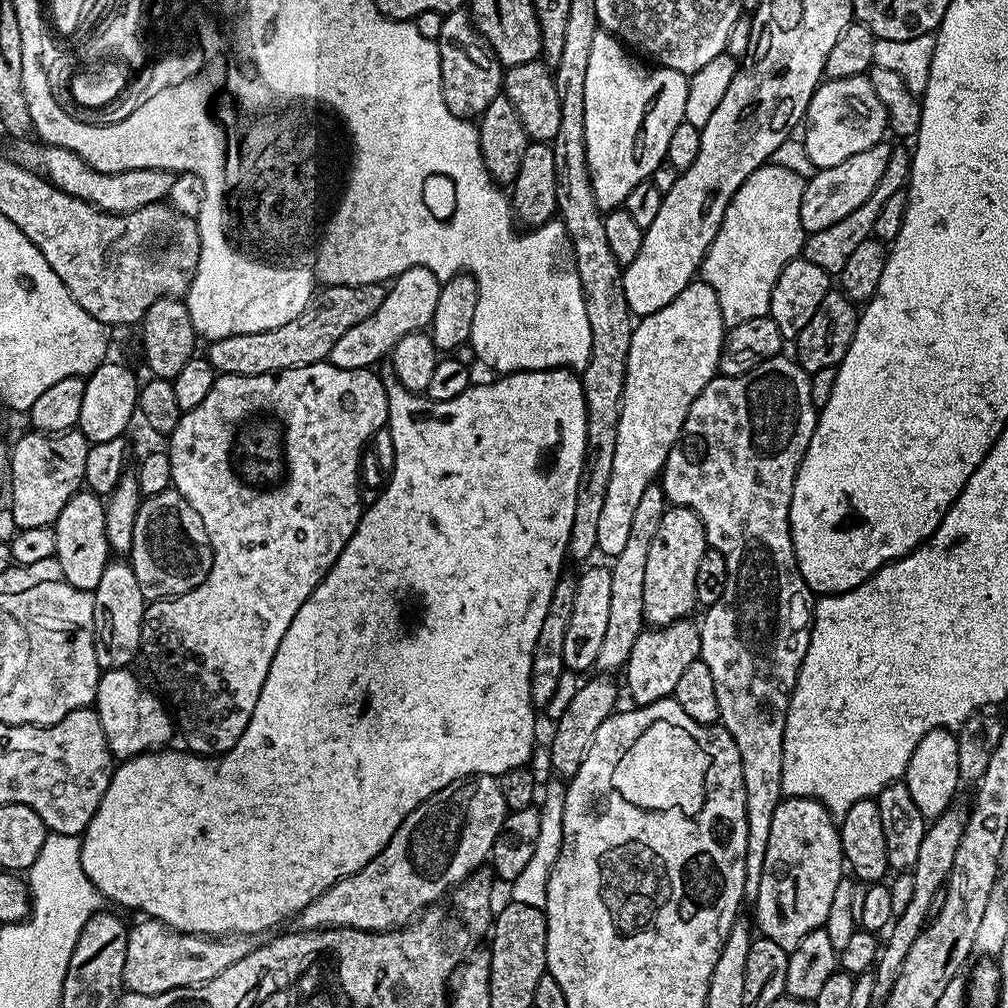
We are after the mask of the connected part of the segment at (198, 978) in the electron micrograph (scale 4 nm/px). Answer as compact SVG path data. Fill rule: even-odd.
M140 920L129 927L123 966L125 989L134 993L160 994L205 984L256 947L255 939L246 934L234 934L229 938L194 936L173 932L160 920Z

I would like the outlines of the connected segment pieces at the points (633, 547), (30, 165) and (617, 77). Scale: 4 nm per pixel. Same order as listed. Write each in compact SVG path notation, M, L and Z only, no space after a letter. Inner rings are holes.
M654 482L646 486L630 525L626 547L622 550L622 554L618 554L611 561L610 615L606 617L606 635L602 638L602 646L598 650L595 662L595 667L601 673L616 674L619 668L621 671L627 665L630 650L634 650L634 642L638 642L638 634L645 631L642 585L646 578L646 558L650 554L650 542L654 542L654 534L658 534L662 514L669 506L664 489L659 483Z
M20 138L15 141L6 155L18 166L36 172L49 180L54 187L70 194L74 198L82 198L86 203L101 208L104 212L133 212L142 206L167 201L172 195L173 173L166 170L143 168L142 170L126 170L125 172L99 172L94 170L70 150L62 146L28 141Z
M599 30L594 34L594 42L590 45L590 63L588 69L586 69L586 162L588 163L588 173L590 174L590 182L594 190L596 205L602 210L621 207L626 194L630 194L630 190L634 190L634 186L638 186L638 182L649 179L652 171L659 164L665 163L668 155L668 147L670 146L670 138L674 134L674 129L684 121L686 94L688 93L688 76L678 70L670 70L669 68L661 68L659 66L643 68L639 62L641 63L612 33Z

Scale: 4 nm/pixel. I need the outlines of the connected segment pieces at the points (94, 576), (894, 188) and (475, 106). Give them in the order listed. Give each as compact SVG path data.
M89 490L75 492L62 506L62 514L58 514L56 523L56 555L54 559L62 566L62 574L66 574L66 582L78 590L95 592L102 570L110 563L110 549L106 538L105 501Z
M898 146L893 147L890 162L886 162L886 171L883 172L878 186L874 186L874 194L870 194L870 198L866 198L866 202L862 202L862 206L858 206L858 210L854 210L854 214L846 214L846 218L842 218L842 222L834 222L834 226L826 226L826 230L807 233L802 245L803 259L814 262L814 266L822 266L822 270L826 270L830 274L840 273L842 266L846 266L846 261L850 258L852 251L861 242L866 242L872 236L874 222L878 222L878 214L882 211L882 206L886 206L886 201L892 195L905 191L908 174L911 170L911 151L907 147L905 149L898 148Z
M464 8L449 12L444 16L440 37L435 41L440 55L440 69L442 70L440 85L442 86L442 98L446 98L445 105L450 106L450 114L463 120L475 121L486 110L486 106L490 106L490 102L494 102L494 98L501 95L505 69L502 67L500 59L494 55L488 43L485 42L482 33L476 29L471 11Z

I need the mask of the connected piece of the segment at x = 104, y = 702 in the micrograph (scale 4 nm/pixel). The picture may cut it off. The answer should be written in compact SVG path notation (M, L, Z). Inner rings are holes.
M131 667L101 671L94 705L96 711L101 714L116 712L114 756L120 762L129 760L131 756L140 756L144 752L163 749L172 732L174 736L174 720L165 701L155 691L147 692L132 671Z

